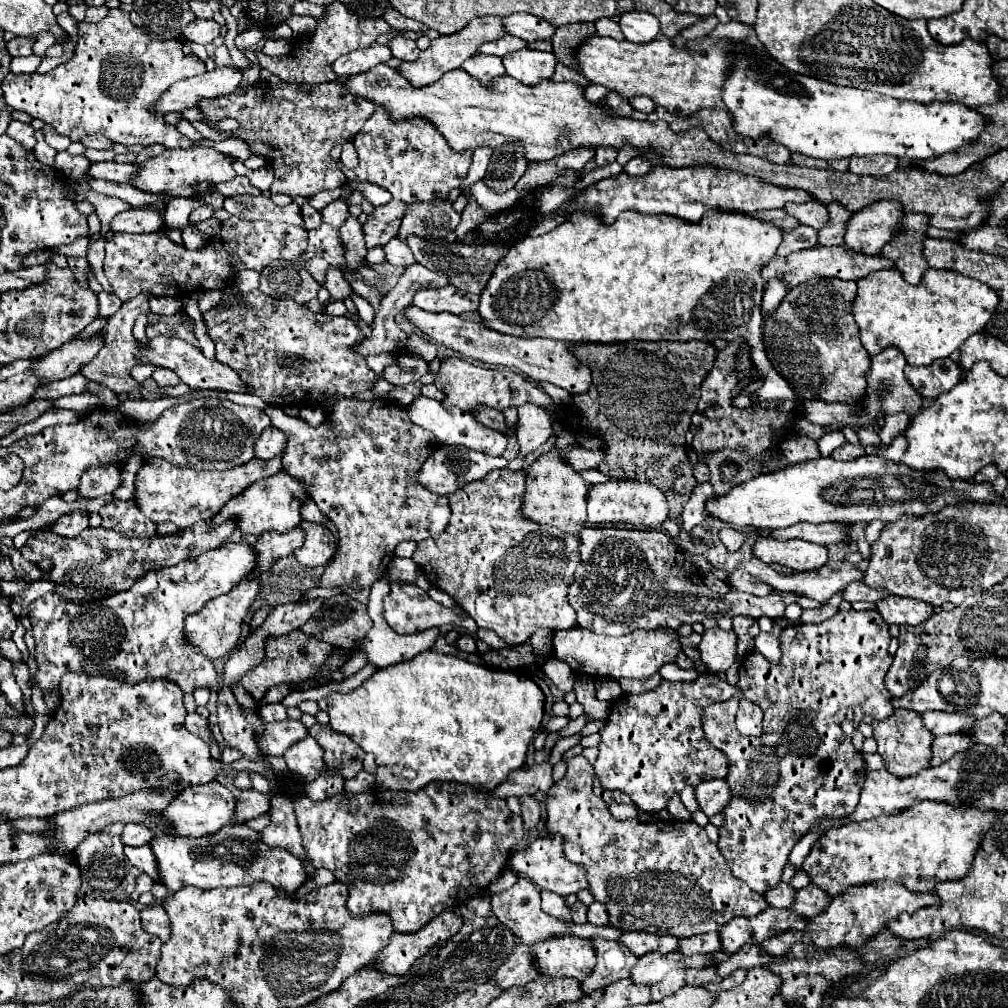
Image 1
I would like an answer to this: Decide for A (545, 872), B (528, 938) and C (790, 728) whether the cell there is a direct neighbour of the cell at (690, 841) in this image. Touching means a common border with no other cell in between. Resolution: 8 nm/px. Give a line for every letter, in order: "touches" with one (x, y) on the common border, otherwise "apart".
A: touches (567, 857)
B: touches (617, 926)
C: touches (733, 873)

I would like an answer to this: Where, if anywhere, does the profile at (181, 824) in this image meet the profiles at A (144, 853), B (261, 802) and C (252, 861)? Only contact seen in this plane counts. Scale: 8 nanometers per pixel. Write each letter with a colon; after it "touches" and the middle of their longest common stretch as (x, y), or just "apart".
A: apart
B: touches (235, 810)
C: touches (209, 834)

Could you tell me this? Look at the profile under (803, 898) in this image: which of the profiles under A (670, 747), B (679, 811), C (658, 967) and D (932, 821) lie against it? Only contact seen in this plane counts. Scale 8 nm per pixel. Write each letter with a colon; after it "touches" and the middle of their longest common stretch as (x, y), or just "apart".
A: apart
B: apart
C: apart
D: touches (821, 888)

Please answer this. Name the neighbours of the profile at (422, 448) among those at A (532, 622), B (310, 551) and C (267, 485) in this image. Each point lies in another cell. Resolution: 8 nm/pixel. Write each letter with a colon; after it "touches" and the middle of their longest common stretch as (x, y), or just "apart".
A: touches (446, 523)
B: touches (333, 554)
C: touches (299, 479)

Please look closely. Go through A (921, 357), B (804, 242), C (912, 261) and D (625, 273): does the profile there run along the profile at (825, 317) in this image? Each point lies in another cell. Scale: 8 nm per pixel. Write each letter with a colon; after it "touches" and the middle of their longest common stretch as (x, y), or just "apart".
A: touches (857, 323)
B: apart
C: apart
D: touches (774, 367)

